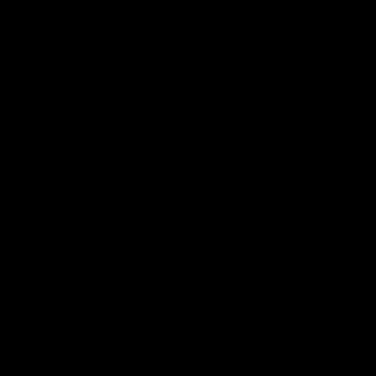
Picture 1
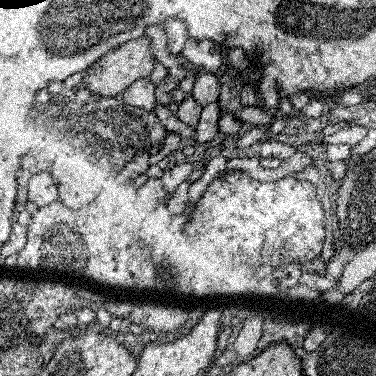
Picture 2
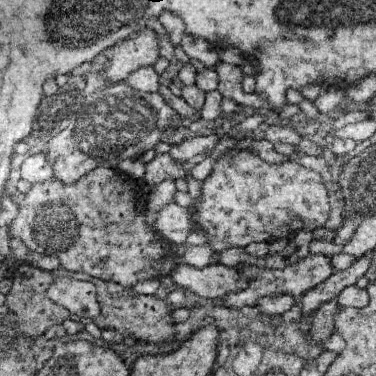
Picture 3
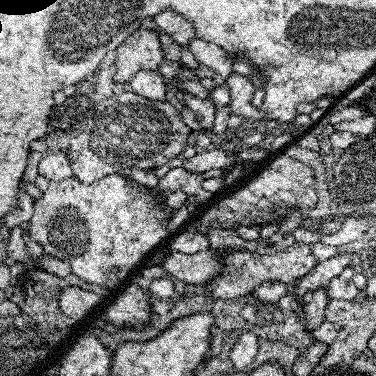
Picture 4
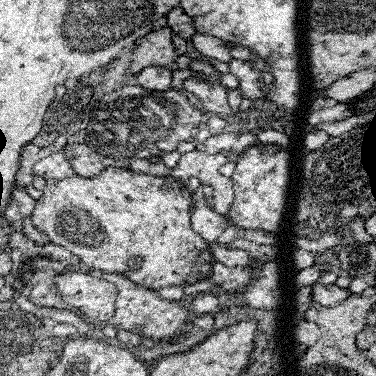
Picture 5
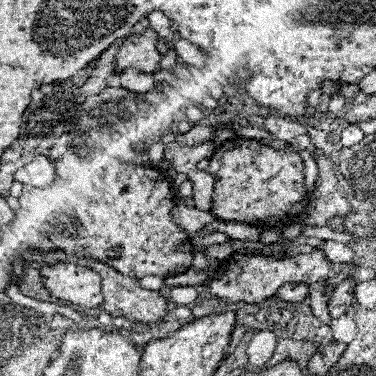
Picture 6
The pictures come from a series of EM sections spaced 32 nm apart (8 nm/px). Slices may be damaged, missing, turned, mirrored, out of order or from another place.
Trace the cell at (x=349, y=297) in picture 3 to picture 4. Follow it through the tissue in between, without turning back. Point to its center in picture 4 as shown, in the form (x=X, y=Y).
(x=338, y=289)

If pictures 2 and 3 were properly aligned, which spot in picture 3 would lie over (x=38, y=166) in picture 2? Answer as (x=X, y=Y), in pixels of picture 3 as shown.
(x=32, y=151)

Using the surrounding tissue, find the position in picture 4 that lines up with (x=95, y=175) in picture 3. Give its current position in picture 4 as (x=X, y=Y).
(x=110, y=182)

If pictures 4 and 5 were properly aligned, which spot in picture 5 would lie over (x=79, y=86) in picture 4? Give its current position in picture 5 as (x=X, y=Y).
(x=84, y=79)

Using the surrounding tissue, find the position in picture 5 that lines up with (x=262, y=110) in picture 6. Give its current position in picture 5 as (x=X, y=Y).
(x=279, y=114)

